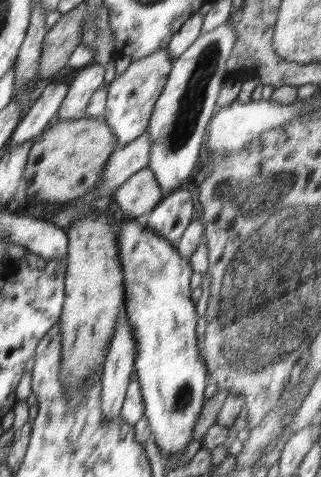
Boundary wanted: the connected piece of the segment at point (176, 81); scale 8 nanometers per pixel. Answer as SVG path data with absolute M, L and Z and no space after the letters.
M226 21L204 32L172 62L164 89L154 105L146 133L150 139L148 166L162 193L178 190L202 158L208 122L217 108L217 98L223 87L225 67L237 35L234 26Z

